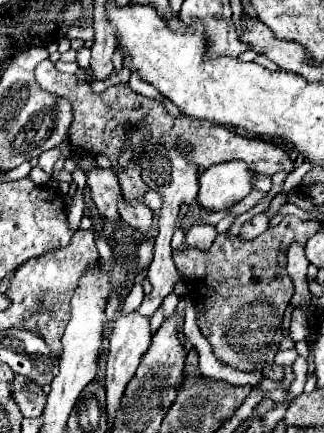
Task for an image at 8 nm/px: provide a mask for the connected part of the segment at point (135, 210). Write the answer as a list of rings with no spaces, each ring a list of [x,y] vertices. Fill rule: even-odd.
[[[123,201],[119,205],[119,213],[123,217],[123,221],[127,225],[131,225],[135,231],[139,233],[149,233],[151,225],[153,225],[153,211],[145,205],[137,205],[137,203],[129,203],[129,201]]]

